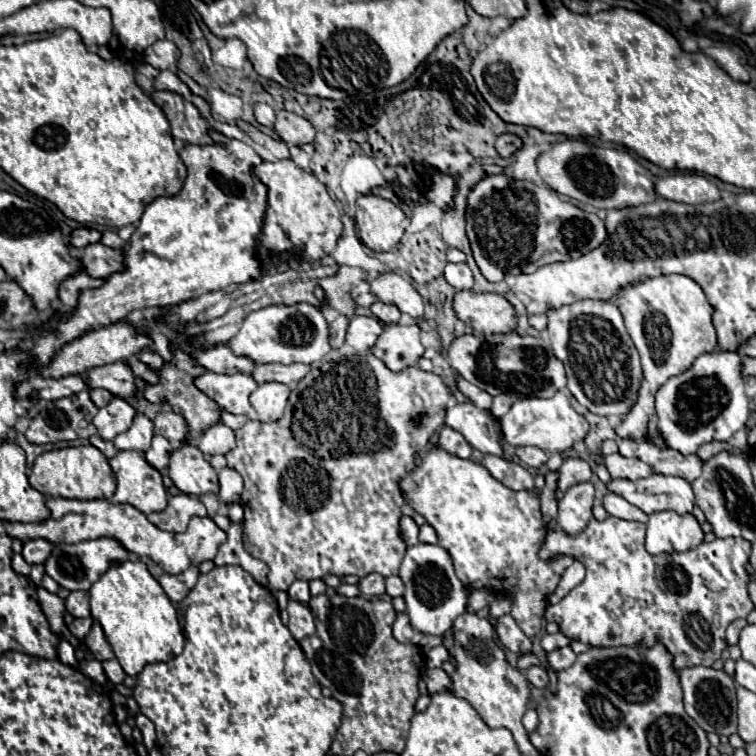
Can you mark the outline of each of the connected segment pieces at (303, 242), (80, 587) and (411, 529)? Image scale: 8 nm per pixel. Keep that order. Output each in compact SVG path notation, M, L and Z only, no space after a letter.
M283 159L283 161L275 161L275 163L263 161L261 165L255 167L255 175L269 189L269 207L265 213L265 229L279 231L291 245L295 245L299 251L303 251L307 255L315 255L315 253L319 253L321 257L329 255L335 249L337 239L341 237L343 223L341 223L341 211L339 211L337 203L329 197L325 185L315 175L299 169L291 159Z
M101 537L101 539L81 541L81 543L73 543L73 545L59 543L59 545L53 547L53 553L45 563L45 571L61 587L65 587L69 591L89 591L89 587L107 571L107 565L113 559L117 559L117 561L127 561L129 559L129 551L117 539Z
M401 517L401 533L403 533L403 537L417 537L419 527L415 525L415 521L411 517Z

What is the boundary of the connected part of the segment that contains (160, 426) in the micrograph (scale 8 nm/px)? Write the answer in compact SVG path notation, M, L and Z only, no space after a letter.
M161 409L153 419L153 427L155 427L155 435L161 435L171 443L181 443L187 433L187 425L183 417L173 413L171 409Z

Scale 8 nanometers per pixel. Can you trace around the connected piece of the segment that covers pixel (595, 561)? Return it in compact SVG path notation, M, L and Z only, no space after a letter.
M607 517L605 521L597 521L597 519L591 519L589 525L579 533L579 535L569 535L565 533L563 529L559 527L553 527L549 533L547 533L547 539L543 543L543 549L541 549L541 557L543 559L549 559L553 557L553 553L565 553L565 555L571 555L573 559L581 561L585 565L585 579L583 583L579 583L577 587L573 587L559 603L555 605L547 605L545 609L545 619L547 621L555 621L559 625L559 631L569 637L569 639L577 639L581 643L587 643L591 647L615 647L615 645L655 645L657 641L661 641L667 651L673 655L675 659L675 669L685 669L685 667L693 667L693 665L703 665L703 667L711 667L719 657L721 657L721 651L727 647L727 641L725 641L725 629L731 621L735 621L737 617L747 617L751 611L753 611L753 605L751 605L751 599L747 595L747 583L749 583L749 573L745 571L745 563L749 559L749 553L751 553L751 543L749 541L743 541L741 537L727 537L727 539L715 539L711 543L701 543L697 545L695 549L691 551L683 551L683 553L661 553L661 555L649 555L643 547L645 543L645 525L643 523L637 523L637 521L625 521L625 519L619 519L619 517Z

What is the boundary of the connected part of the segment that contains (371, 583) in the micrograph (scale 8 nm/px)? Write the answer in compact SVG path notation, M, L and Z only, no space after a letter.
M371 573L361 579L359 587L365 597L379 597L385 593L385 579L379 573Z

